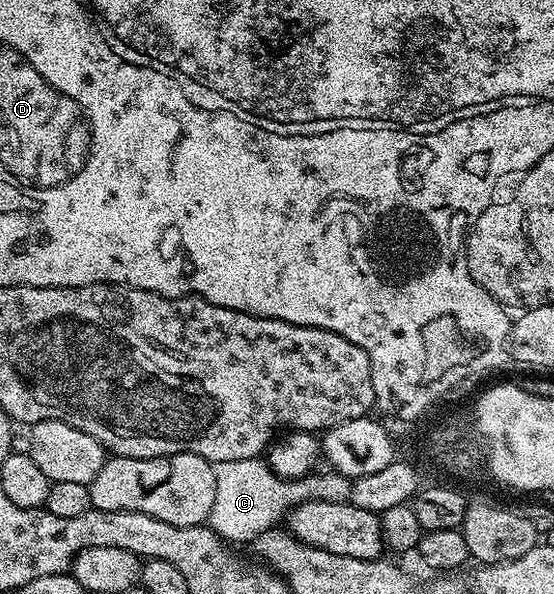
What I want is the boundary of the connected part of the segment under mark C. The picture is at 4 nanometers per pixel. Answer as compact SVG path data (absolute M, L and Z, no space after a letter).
M252 457L238 461L219 461L213 465L215 475L215 503L211 503L209 528L215 530L226 542L256 539L261 533L274 528L295 505L304 501L340 501L349 495L350 478L332 471L314 471L308 477L292 480L281 477L269 468L264 460Z

